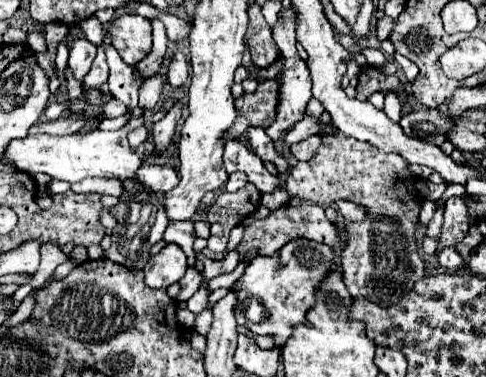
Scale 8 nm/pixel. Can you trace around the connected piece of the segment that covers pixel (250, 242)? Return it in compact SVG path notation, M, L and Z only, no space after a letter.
M304 203L304 205L298 205L298 207L292 207L292 205L286 205L286 207L280 207L276 211L272 211L266 219L260 219L260 221L252 221L246 225L246 231L244 231L244 239L238 247L240 251L240 259L244 259L246 251L248 249L258 249L260 255L274 255L284 243L288 243L290 239L296 239L296 237L306 237L306 239L314 239L318 243L326 243L330 247L334 247L336 243L340 243L340 231L334 223L330 223L324 215L324 207L320 205L310 205L310 203Z

